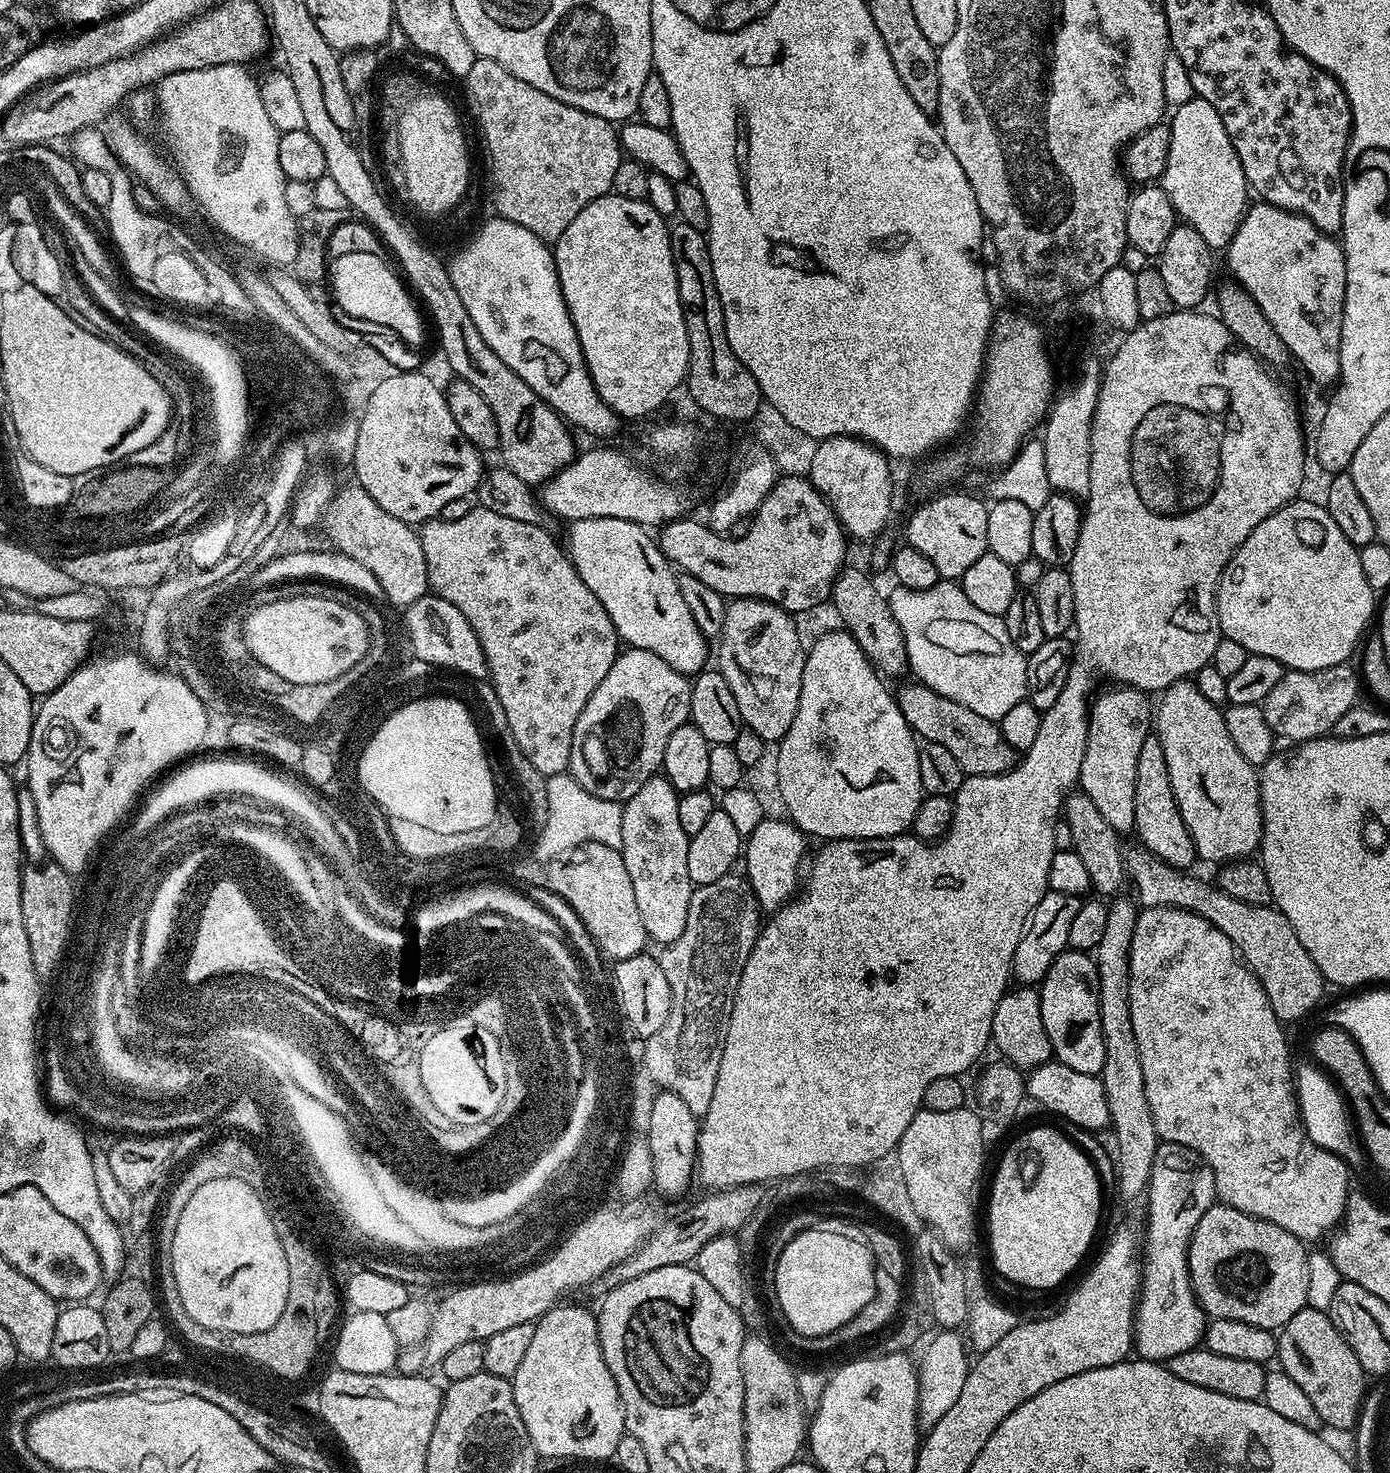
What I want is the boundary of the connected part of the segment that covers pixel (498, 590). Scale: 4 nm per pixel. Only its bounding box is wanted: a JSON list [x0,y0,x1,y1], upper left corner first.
[418,506,618,777]

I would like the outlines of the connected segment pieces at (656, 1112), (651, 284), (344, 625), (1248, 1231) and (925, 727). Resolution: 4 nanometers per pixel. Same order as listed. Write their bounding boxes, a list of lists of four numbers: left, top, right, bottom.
[[646,1090,700,1196],[554,194,690,417],[243,598,368,684],[1188,1203,1311,1330],[894,683,1018,776]]

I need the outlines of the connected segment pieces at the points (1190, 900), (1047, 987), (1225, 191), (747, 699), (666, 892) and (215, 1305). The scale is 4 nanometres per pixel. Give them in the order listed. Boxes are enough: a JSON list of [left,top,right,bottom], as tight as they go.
[[1132,854,1326,1021],[1038,950,1106,1076],[1160,96,1248,249],[718,596,806,742],[619,774,694,946],[170,1178,290,1334]]

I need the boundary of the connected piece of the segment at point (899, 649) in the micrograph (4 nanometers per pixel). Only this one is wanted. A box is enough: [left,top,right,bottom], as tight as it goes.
[830,567,908,677]

